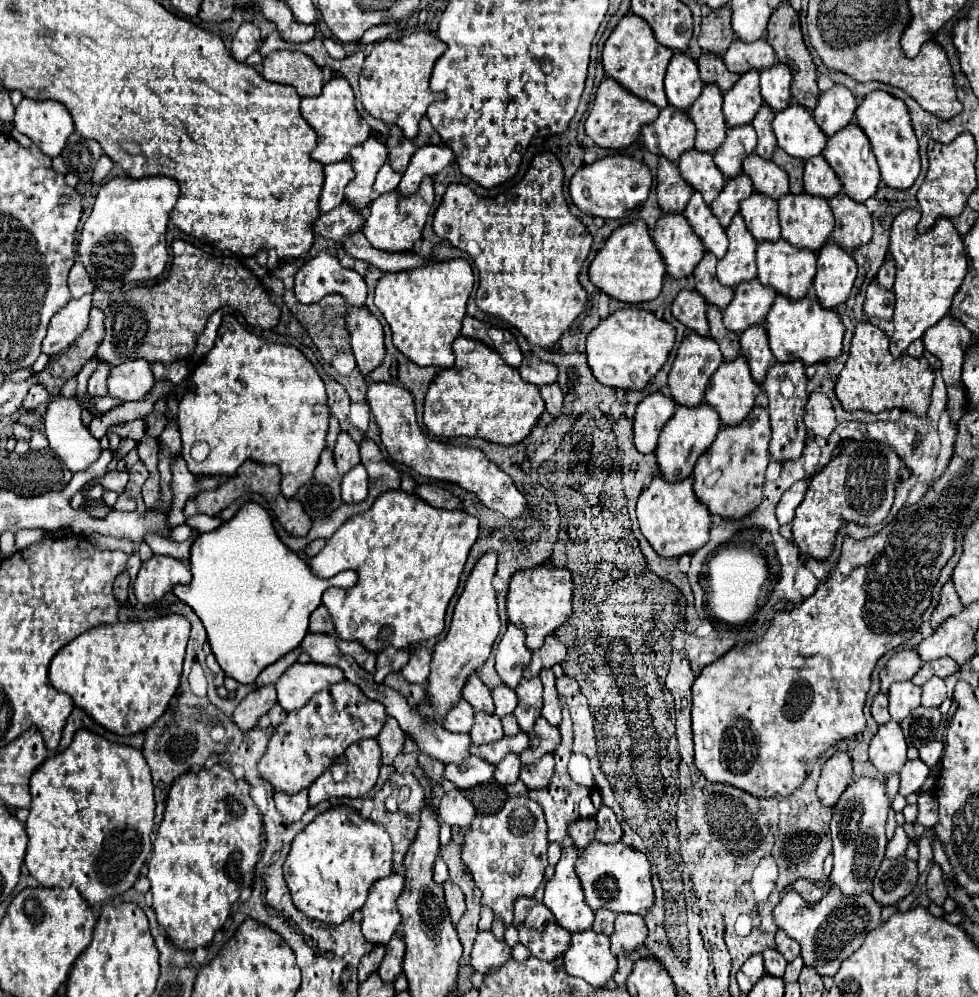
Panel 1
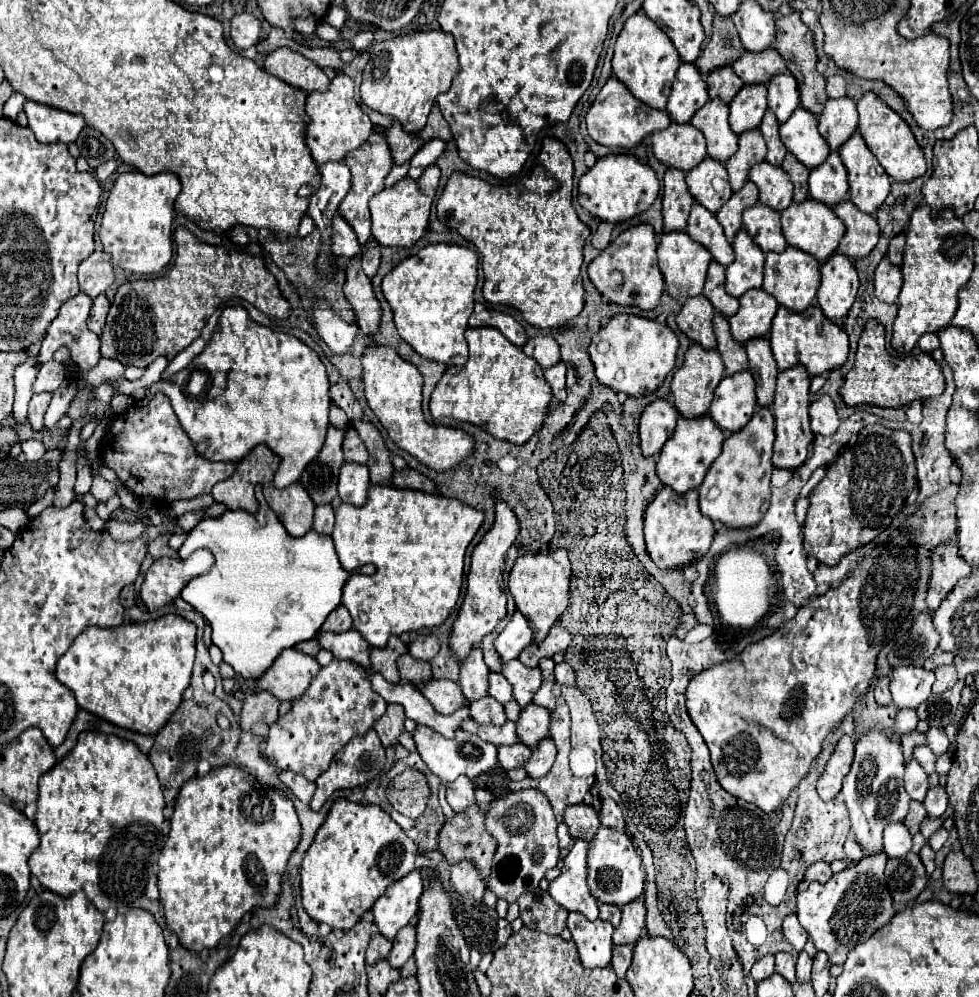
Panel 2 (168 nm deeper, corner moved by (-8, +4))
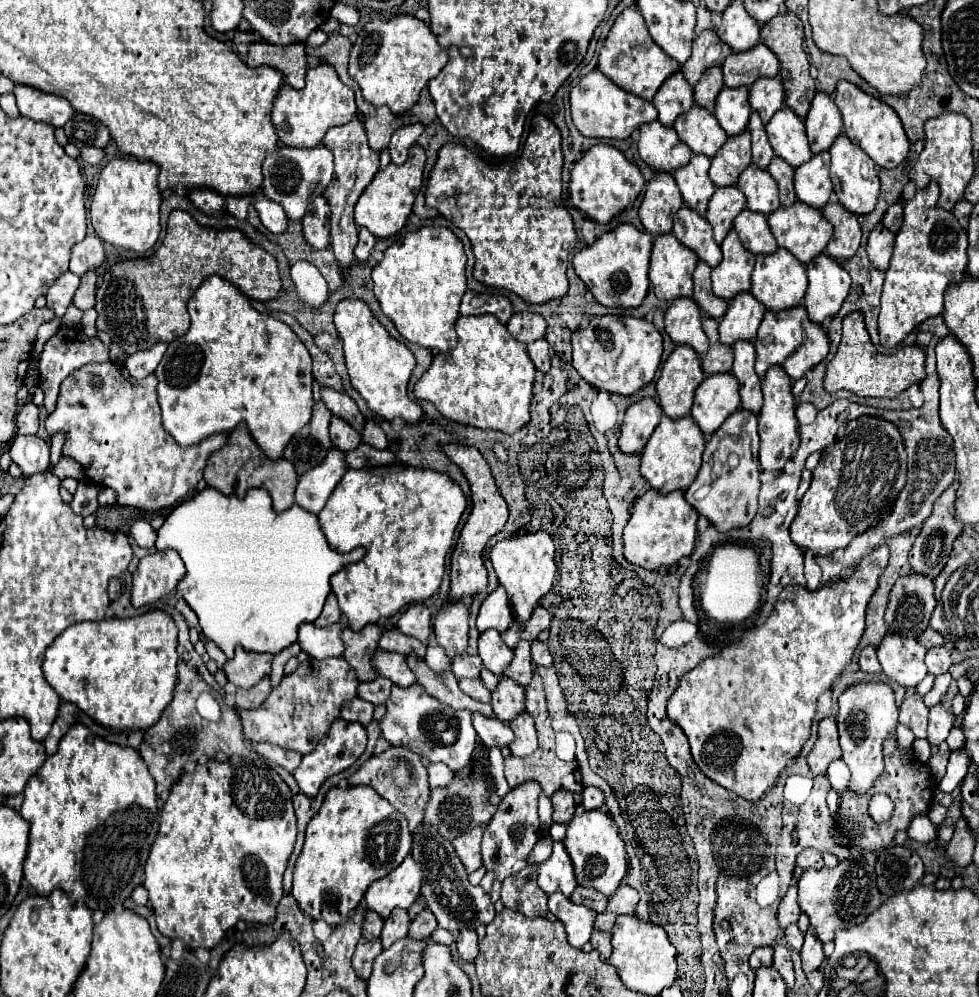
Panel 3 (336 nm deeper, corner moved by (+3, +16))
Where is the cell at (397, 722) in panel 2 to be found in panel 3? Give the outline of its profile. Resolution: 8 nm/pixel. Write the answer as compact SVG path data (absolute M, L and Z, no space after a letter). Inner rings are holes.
M354 698L354 700L348 700L346 704L342 704L340 718L346 722L360 722L366 726L372 720L372 712L374 712L374 706L370 702Z

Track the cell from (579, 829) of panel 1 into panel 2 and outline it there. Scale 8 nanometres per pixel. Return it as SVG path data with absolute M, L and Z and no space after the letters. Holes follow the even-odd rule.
M585 804L569 806L563 814L563 822L567 822L569 834L575 840L585 840L585 842L591 842L601 826L597 812Z

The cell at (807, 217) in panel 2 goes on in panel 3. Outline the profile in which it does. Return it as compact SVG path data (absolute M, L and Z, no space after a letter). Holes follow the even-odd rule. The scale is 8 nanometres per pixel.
M800 200L788 208L780 206L774 214L768 216L768 224L770 224L770 230L772 230L778 246L792 252L802 264L810 264L810 260L814 260L814 256L822 254L826 250L826 244L832 238L830 222L822 216L822 212L816 208L810 208L808 204L802 204Z

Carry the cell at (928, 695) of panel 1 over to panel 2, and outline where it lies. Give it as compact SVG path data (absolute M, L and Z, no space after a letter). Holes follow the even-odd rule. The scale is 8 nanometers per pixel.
M953 664L951 666L939 666L935 670L935 676L937 676L937 680L933 684L933 692L935 694L941 694L941 692L953 688L955 682L957 682L957 672L955 672L955 666Z

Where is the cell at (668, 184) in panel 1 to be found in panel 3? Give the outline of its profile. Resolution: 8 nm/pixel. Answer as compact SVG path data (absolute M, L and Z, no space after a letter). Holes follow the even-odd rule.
M656 172L640 206L640 222L654 238L668 234L672 230L672 218L682 206L684 200L672 174Z

